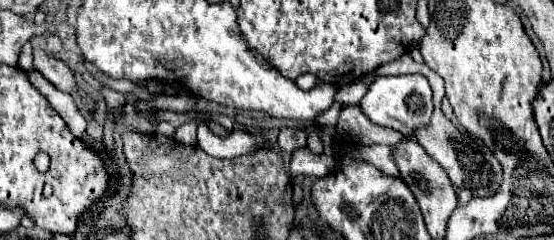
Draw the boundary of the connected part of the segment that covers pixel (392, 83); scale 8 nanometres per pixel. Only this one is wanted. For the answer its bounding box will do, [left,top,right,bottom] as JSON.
[360,75,434,139]

